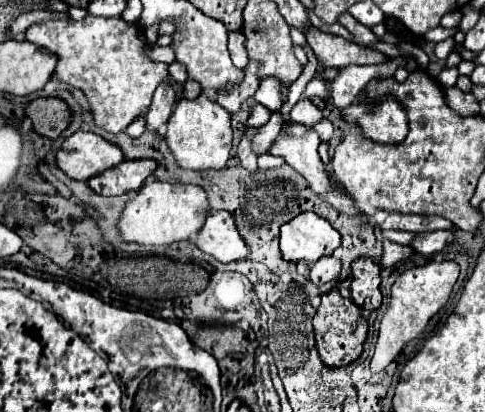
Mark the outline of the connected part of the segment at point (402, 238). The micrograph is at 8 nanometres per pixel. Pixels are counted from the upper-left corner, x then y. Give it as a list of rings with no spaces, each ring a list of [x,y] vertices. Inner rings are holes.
[[[385,230],[385,232],[381,232],[381,236],[387,238],[387,240],[391,240],[391,242],[395,242],[395,244],[407,244],[407,242],[413,240],[415,234],[401,232],[401,230]]]

